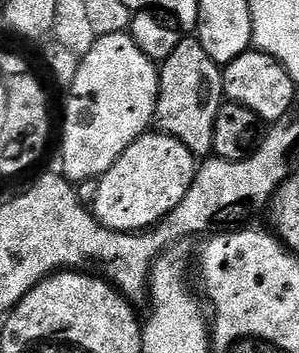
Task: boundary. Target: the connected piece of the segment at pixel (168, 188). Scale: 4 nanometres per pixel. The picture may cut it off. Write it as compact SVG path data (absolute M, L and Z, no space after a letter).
M160 132L143 133L129 145L127 152L123 152L123 156L119 156L119 160L115 160L112 168L101 175L98 196L91 205L93 215L99 220L99 224L115 232L124 234L144 232L156 226L162 218L167 217L181 203L183 196L187 196L187 188L191 188L195 180L198 165L197 155L191 153L187 144L179 144L175 136Z

